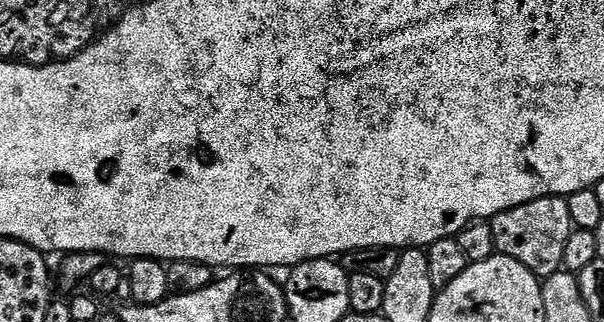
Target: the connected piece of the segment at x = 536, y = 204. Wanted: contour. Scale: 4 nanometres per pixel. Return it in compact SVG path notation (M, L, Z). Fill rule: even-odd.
M562 196L528 200L528 204L508 208L508 212L500 212L489 219L488 226L490 238L494 241L493 249L524 264L524 268L528 268L528 272L532 272L539 280L557 274L562 269L564 248L568 244L568 236L575 229L566 198Z

